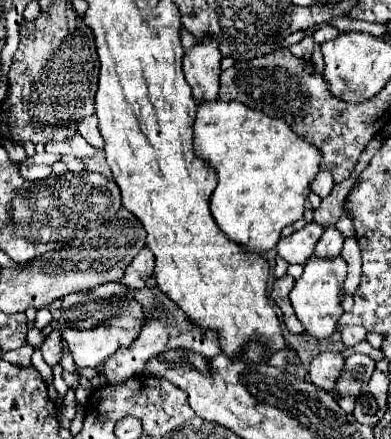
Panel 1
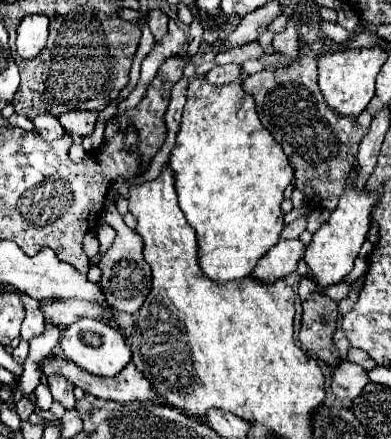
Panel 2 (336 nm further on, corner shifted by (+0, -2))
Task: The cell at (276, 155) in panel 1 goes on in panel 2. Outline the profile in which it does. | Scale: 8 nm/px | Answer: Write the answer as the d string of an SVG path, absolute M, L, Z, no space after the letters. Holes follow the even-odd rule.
M243 76L223 86L211 86L205 78L189 80L187 104L181 128L169 156L179 208L197 234L197 260L201 272L213 282L233 282L251 276L259 258L279 242L283 230L283 190L293 180L293 168L283 148L261 124L253 98L243 90Z

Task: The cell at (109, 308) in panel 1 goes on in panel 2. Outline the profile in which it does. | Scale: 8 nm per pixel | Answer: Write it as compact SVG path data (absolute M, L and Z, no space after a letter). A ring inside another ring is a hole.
M89 318L77 320L75 324L71 324L63 330L61 350L63 350L67 360L75 362L83 370L97 374L97 376L115 376L117 372L121 372L131 362L131 350L125 344L123 334L105 322L89 320Z

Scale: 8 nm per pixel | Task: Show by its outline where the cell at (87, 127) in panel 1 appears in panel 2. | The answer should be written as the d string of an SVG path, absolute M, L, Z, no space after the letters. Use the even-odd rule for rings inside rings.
M73 110L73 112L65 112L59 116L61 126L65 128L67 134L71 136L89 136L93 132L93 126L97 122L99 112L81 112L81 110Z

